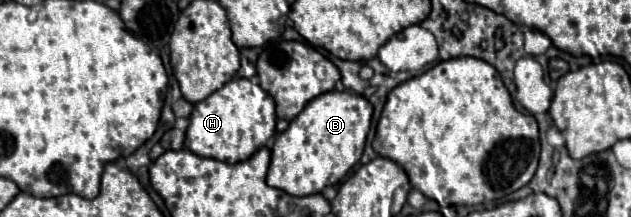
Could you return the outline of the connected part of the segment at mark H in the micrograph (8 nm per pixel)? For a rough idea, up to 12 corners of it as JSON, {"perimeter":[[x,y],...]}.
{"perimeter":[[236,76],[194,104],[184,144],[248,160],[274,134],[272,96]]}

